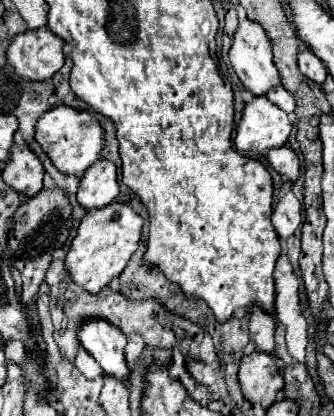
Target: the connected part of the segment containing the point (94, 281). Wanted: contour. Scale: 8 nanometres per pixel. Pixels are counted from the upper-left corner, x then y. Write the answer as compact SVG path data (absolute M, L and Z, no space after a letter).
M112 202L110 206L104 206L100 210L88 212L78 226L76 238L70 242L68 254L66 254L66 270L74 284L86 288L88 292L100 292L110 280L118 278L124 266L128 264L130 256L136 252L140 234L142 234L144 220L126 204Z

